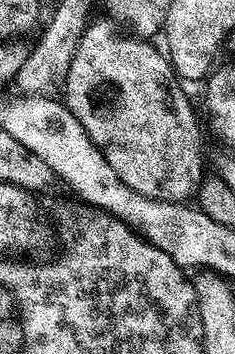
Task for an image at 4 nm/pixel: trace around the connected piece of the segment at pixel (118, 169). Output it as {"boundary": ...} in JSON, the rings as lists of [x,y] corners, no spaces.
{"boundary":[[[90,19],[86,24],[63,89],[63,102],[79,118],[87,138],[95,142],[107,158],[111,170],[123,178],[131,190],[156,200],[188,201],[198,191],[203,179],[201,171],[205,160],[201,157],[201,128],[193,113],[193,104],[184,92],[182,81],[178,80],[169,65],[168,55],[145,38],[138,38],[122,30],[116,20]]]}

